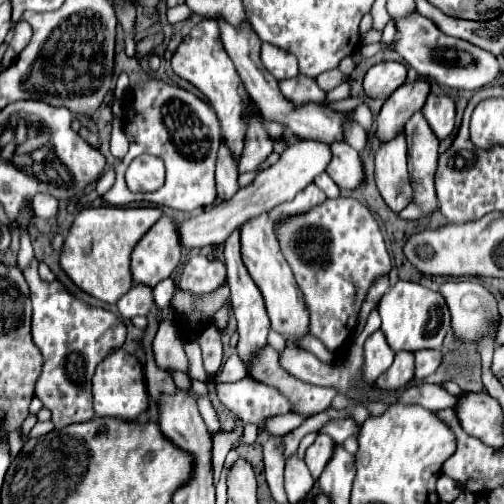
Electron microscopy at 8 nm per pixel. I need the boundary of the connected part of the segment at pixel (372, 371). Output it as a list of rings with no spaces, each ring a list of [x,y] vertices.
[[[381,329],[369,335],[365,341],[365,365],[363,365],[365,381],[373,383],[381,373],[385,373],[385,369],[391,367],[393,357],[395,357],[395,351],[385,341],[385,335]]]

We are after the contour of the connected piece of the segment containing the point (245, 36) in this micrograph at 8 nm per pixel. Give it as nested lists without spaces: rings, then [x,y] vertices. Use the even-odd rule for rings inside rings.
[[[215,17],[213,19],[219,25],[219,33],[221,33],[221,41],[223,47],[227,51],[227,55],[233,59],[235,69],[249,93],[249,97],[259,105],[263,117],[267,121],[275,121],[283,127],[287,127],[289,131],[293,131],[299,139],[313,139],[313,141],[323,141],[323,143],[333,143],[333,141],[341,141],[341,113],[329,109],[323,103],[303,103],[303,105],[295,105],[293,101],[285,99],[285,95],[279,89],[277,79],[267,73],[267,69],[261,65],[259,61],[259,47],[261,47],[261,39],[257,37],[257,33],[253,31],[253,27],[249,23],[241,23],[239,27],[229,25],[223,17]]]

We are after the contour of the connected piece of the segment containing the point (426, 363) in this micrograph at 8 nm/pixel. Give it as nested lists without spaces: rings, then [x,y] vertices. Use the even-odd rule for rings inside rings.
[[[421,349],[415,353],[415,377],[417,379],[425,379],[429,375],[433,375],[437,371],[437,367],[441,365],[443,353],[439,349]]]

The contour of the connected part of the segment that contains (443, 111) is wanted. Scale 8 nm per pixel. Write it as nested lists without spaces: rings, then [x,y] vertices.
[[[429,95],[421,113],[439,139],[445,139],[455,127],[455,103],[449,97]]]

